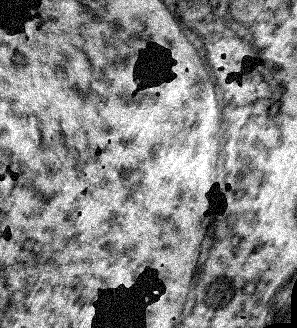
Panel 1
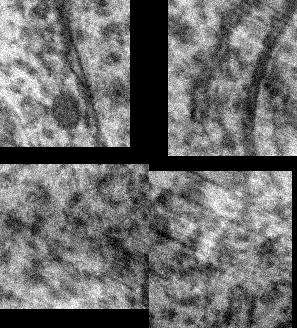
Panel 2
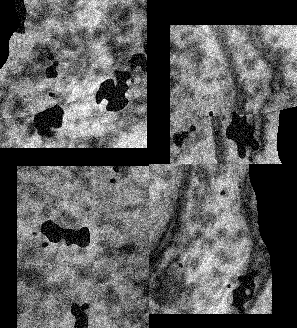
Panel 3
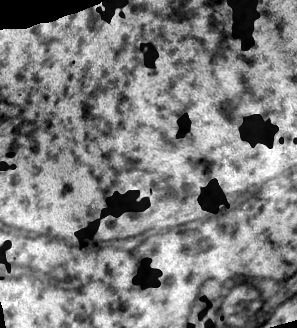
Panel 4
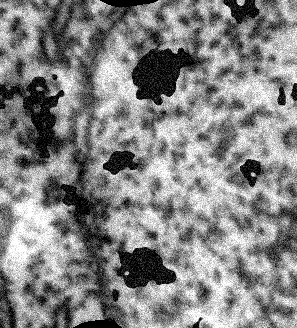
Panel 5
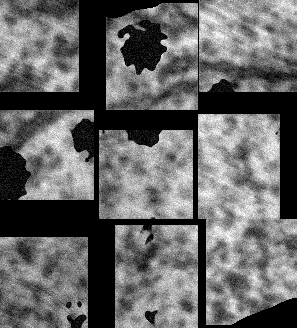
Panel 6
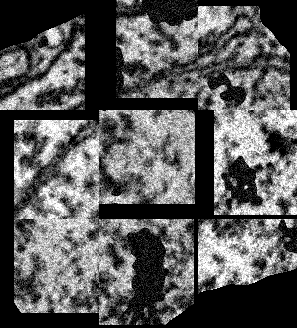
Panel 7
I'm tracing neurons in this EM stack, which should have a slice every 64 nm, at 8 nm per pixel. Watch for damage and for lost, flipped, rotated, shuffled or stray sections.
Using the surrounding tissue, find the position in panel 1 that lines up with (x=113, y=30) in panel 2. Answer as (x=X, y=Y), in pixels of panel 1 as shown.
(x=168, y=223)

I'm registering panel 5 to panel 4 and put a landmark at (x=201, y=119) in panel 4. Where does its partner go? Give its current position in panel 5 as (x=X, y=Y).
(x=174, y=220)

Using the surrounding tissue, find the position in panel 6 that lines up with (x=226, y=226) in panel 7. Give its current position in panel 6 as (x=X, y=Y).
(x=139, y=284)

